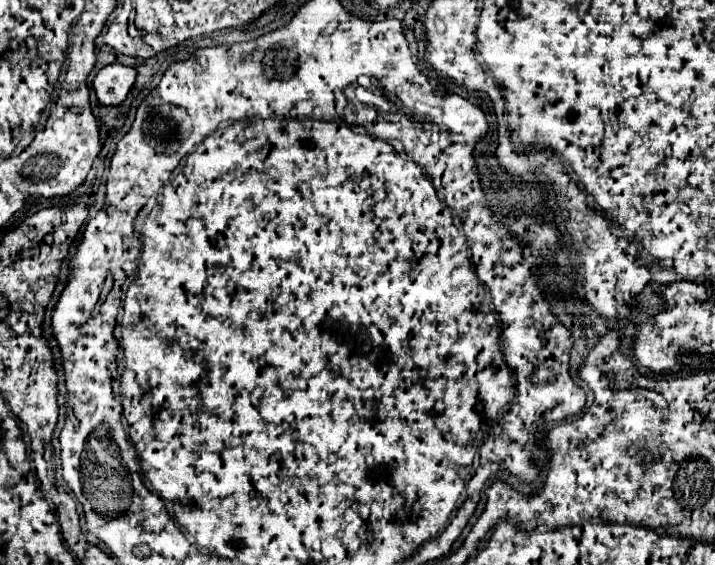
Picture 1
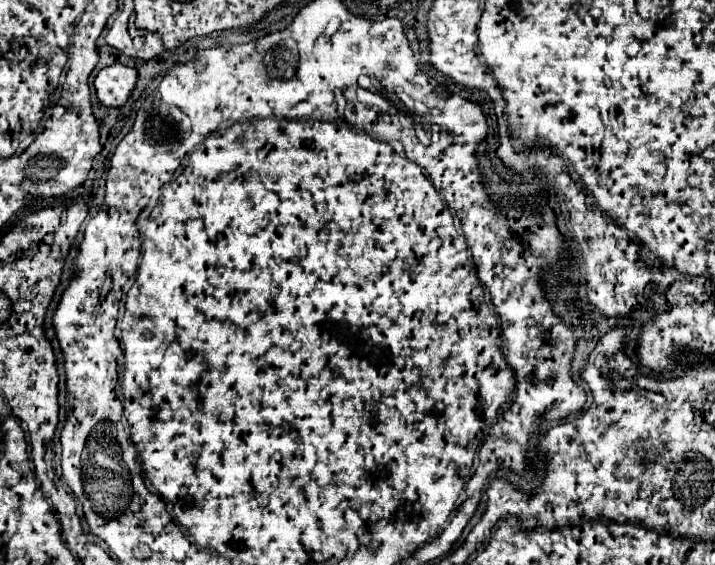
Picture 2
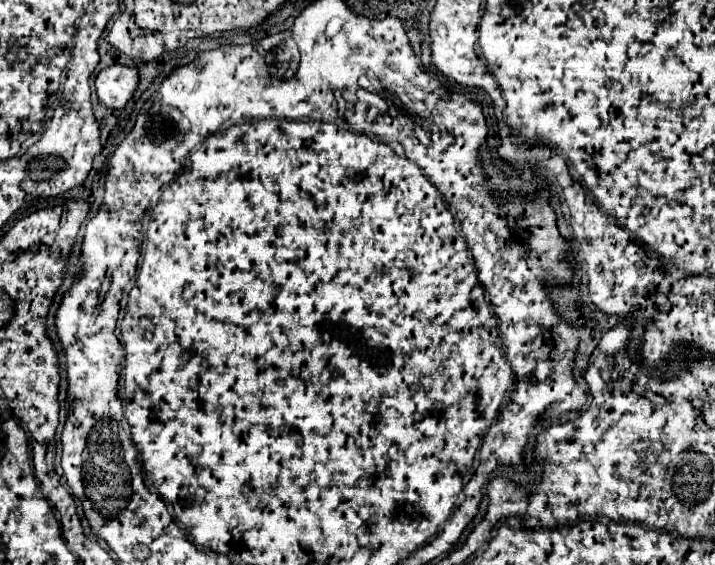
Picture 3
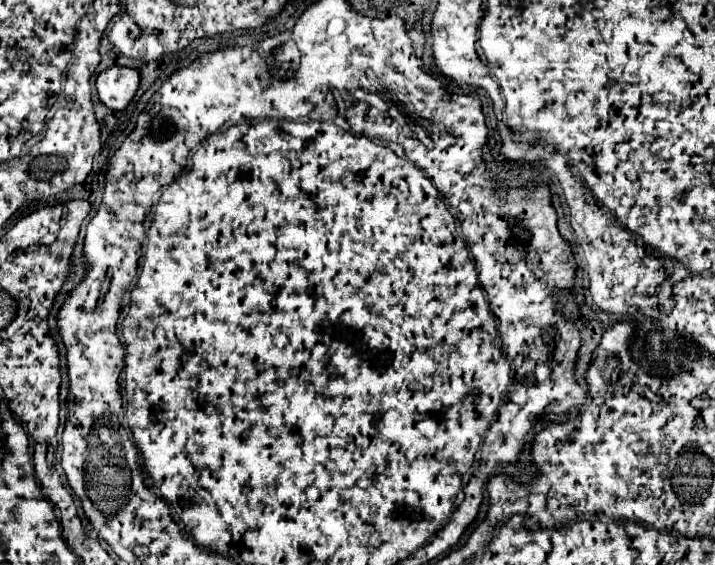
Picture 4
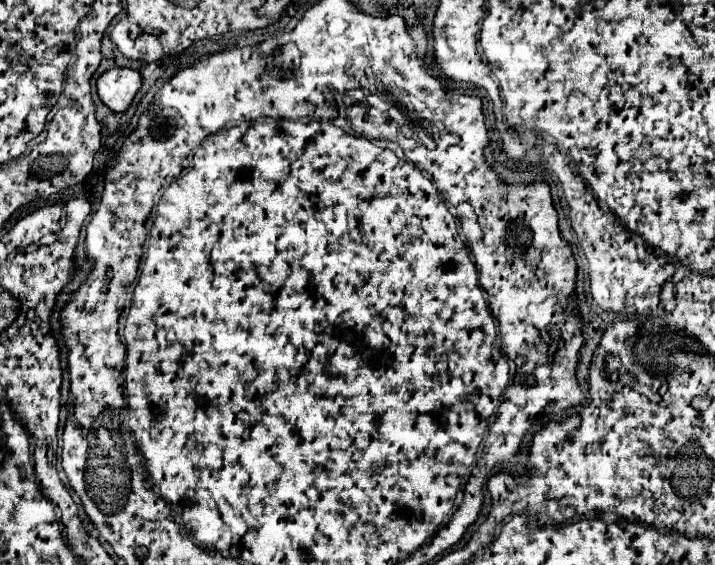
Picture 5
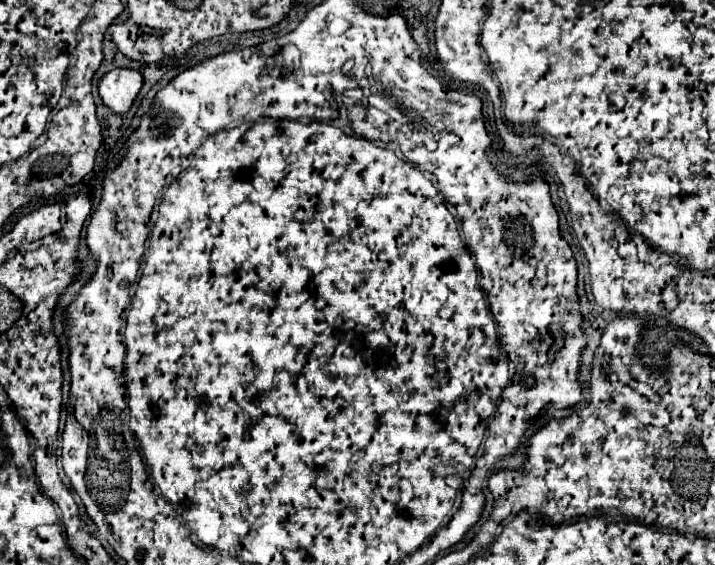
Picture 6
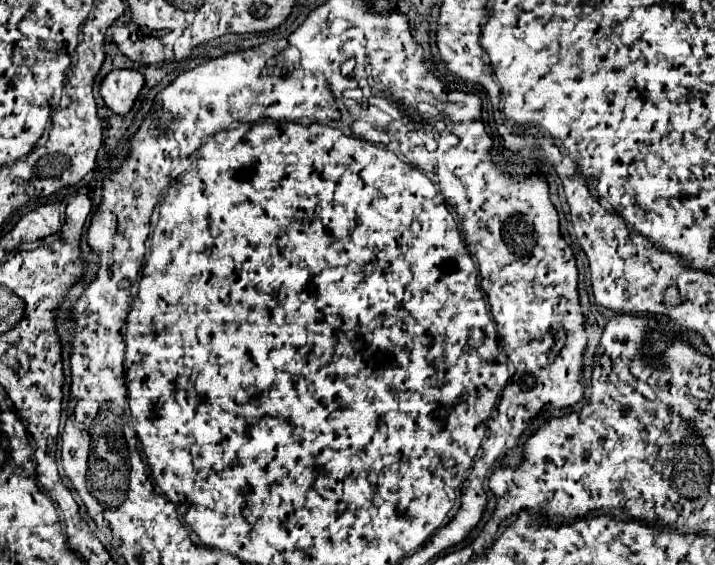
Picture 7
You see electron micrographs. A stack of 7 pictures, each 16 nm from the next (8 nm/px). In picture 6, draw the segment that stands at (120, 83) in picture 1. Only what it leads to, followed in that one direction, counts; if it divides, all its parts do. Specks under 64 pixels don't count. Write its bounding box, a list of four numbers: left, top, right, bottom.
[100,68,144,114]

